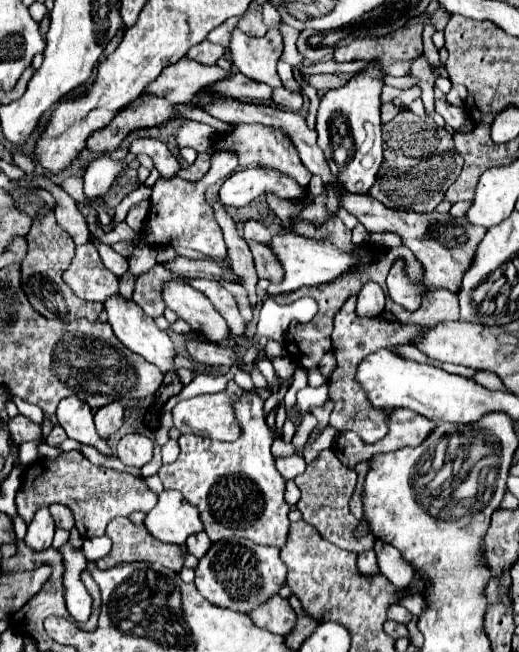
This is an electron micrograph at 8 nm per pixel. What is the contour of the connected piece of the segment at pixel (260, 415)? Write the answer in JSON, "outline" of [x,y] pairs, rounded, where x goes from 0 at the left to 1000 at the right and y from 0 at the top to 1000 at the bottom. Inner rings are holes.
{"outline":[[[478,601],[462,617],[455,617],[451,632],[466,656],[466,669],[455,678],[397,672],[393,681],[385,681],[385,669],[351,666],[343,675],[343,706],[312,715],[304,730],[316,752],[347,752],[351,761],[382,779],[408,831],[459,822],[478,825],[489,834],[543,840],[559,813],[559,776],[547,767],[551,736],[532,721],[532,709],[520,693],[528,666],[513,653],[509,613],[489,601]]]}

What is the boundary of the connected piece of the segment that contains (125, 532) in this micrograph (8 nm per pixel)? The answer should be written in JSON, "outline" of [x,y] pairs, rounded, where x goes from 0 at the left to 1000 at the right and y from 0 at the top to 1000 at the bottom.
{"outline":[[[220,794],[208,813],[216,813],[216,844],[231,844],[231,862],[304,862],[335,877],[351,874],[351,840],[301,828],[277,804],[258,804],[250,794]]]}

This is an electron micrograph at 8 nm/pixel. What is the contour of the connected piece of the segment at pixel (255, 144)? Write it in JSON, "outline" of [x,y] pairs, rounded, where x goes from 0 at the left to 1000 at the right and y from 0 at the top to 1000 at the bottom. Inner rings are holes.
{"outline":[[[451,193],[451,199],[435,209],[424,209],[420,215],[420,227],[435,227],[435,230],[447,230],[459,236],[462,242],[462,255],[466,258],[478,258],[478,255],[520,255],[520,258],[532,258],[539,261],[543,267],[551,270],[563,270],[574,276],[578,285],[593,285],[601,267],[590,261],[590,255],[582,255],[578,248],[578,239],[570,233],[570,227],[563,224],[563,218],[539,206],[539,199],[528,199],[528,196],[513,196],[513,193]]]}

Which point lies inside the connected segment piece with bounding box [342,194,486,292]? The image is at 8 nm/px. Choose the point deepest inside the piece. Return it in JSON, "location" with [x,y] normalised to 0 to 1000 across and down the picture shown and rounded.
{"location":[855,376]}

